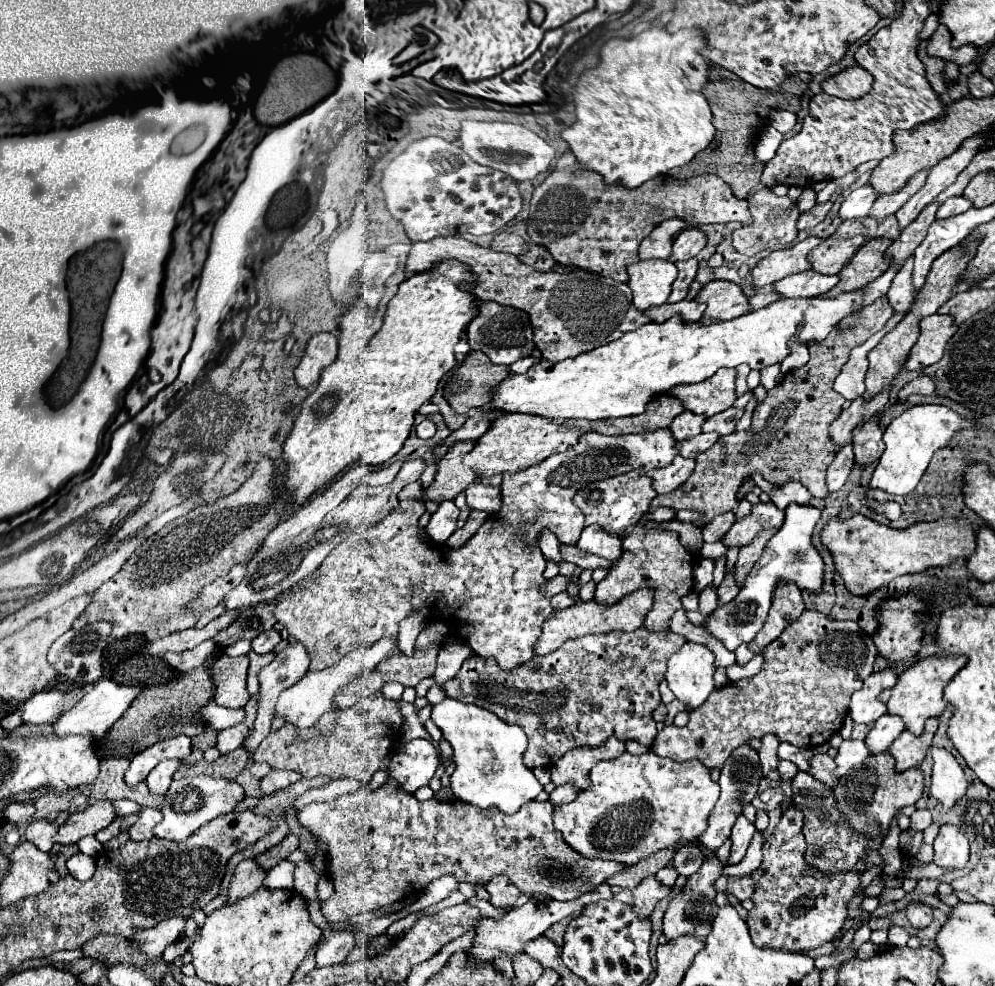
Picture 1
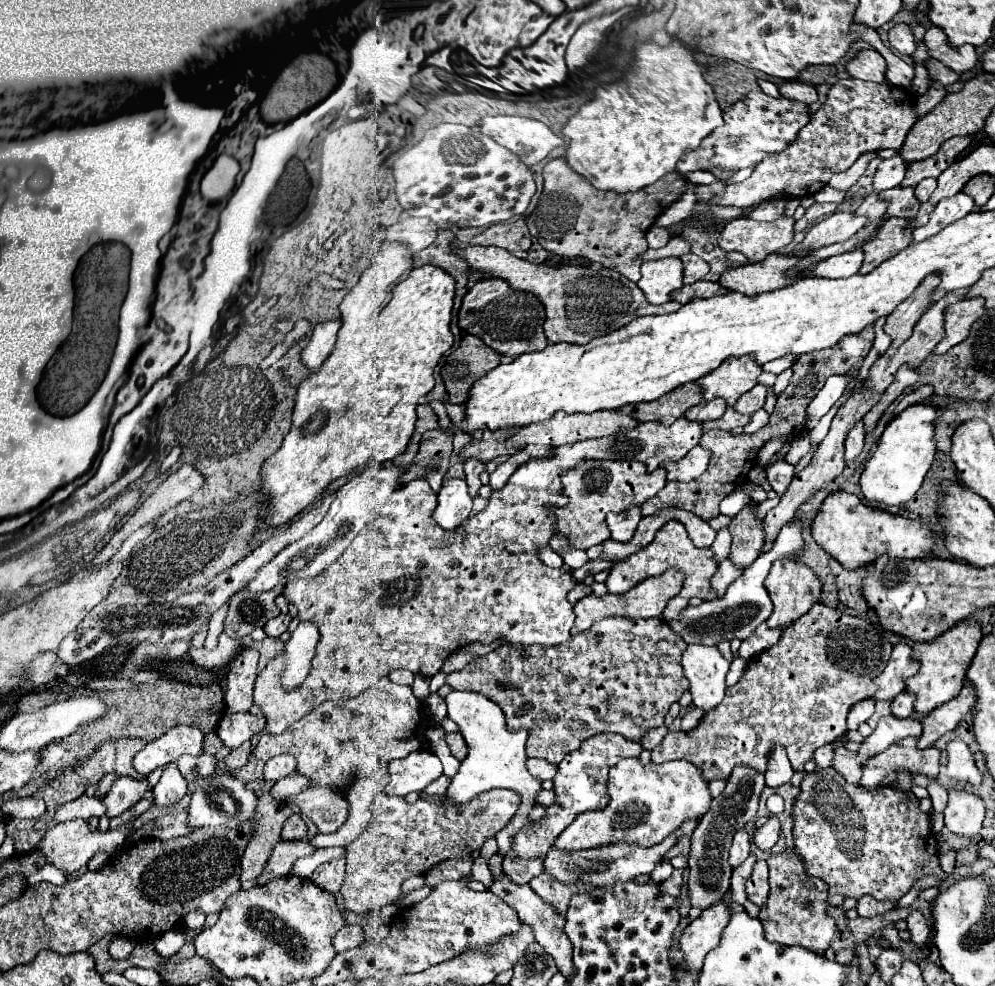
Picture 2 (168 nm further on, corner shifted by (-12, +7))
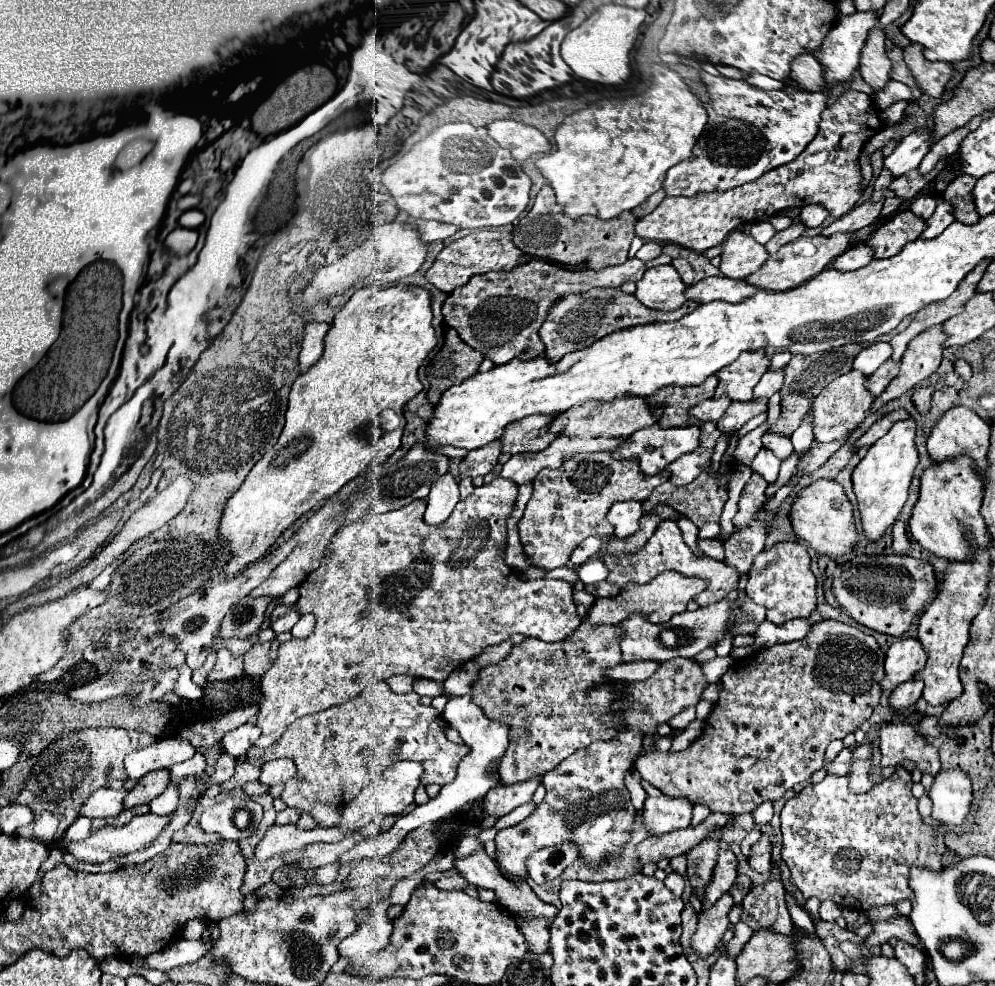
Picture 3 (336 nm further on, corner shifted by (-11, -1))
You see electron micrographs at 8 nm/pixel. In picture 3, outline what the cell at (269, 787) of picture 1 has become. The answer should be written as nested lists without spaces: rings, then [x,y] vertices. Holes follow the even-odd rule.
[[[282,758],[282,760],[272,760],[262,768],[260,774],[260,782],[266,786],[274,786],[274,784],[284,784],[286,780],[290,780],[296,774],[296,766],[292,760]]]

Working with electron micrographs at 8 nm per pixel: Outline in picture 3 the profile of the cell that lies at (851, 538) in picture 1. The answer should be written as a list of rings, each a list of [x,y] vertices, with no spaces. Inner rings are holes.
[[[818,480],[810,484],[806,490],[802,490],[792,504],[792,526],[800,540],[810,544],[816,554],[830,556],[830,558],[842,558],[850,554],[856,548],[858,532],[854,526],[854,512],[852,504],[844,494],[844,488],[838,482]]]

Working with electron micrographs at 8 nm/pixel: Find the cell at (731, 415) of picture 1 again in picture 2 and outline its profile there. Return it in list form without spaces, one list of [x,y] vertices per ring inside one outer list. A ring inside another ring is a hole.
[[[757,384],[749,392],[745,392],[745,396],[741,396],[741,400],[735,404],[735,410],[741,412],[741,414],[753,414],[753,412],[757,412],[759,408],[763,408],[767,392],[769,392],[767,386]]]

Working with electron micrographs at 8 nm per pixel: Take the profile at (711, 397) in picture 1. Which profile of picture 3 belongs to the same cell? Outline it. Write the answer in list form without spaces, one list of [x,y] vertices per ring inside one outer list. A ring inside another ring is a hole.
[[[744,352],[728,368],[722,368],[718,376],[716,396],[728,396],[734,402],[752,400],[752,390],[768,370],[770,360],[764,360],[760,352]]]

